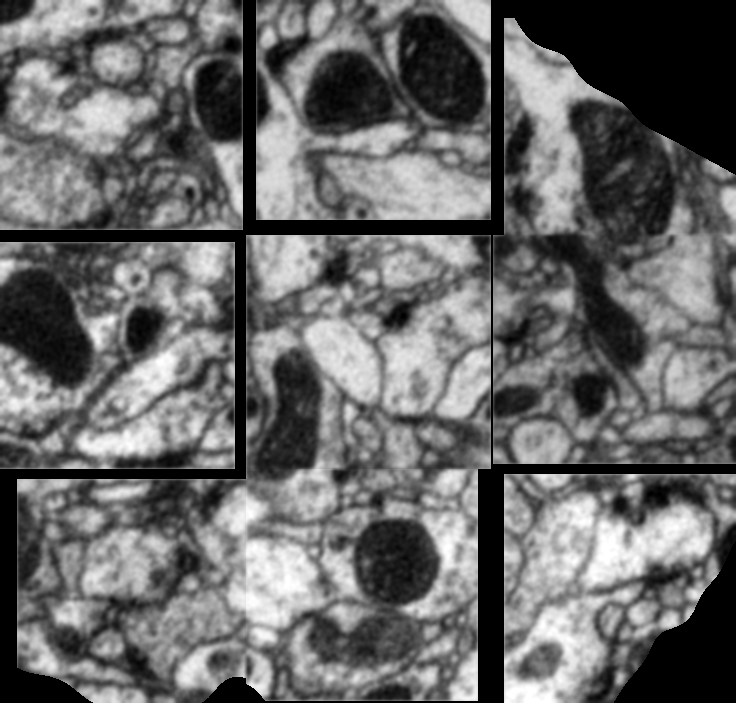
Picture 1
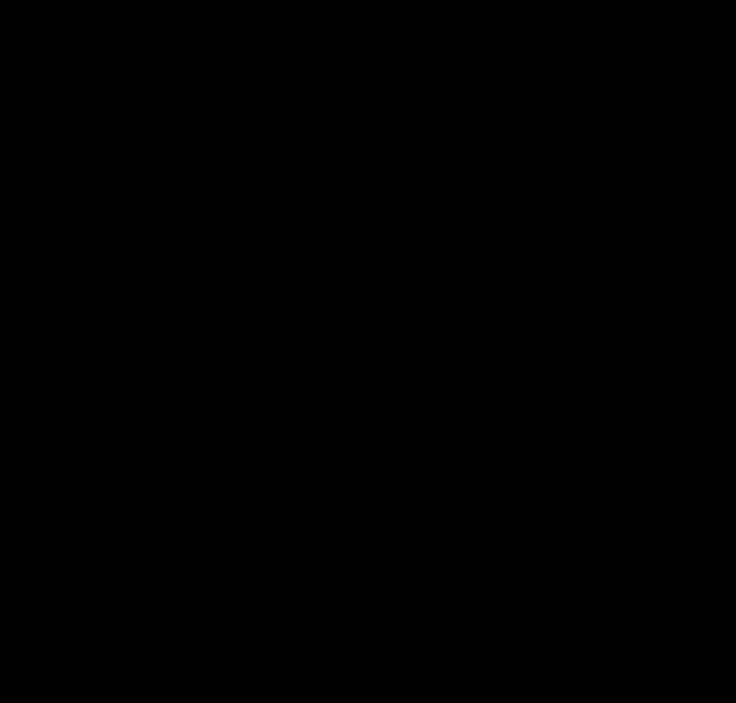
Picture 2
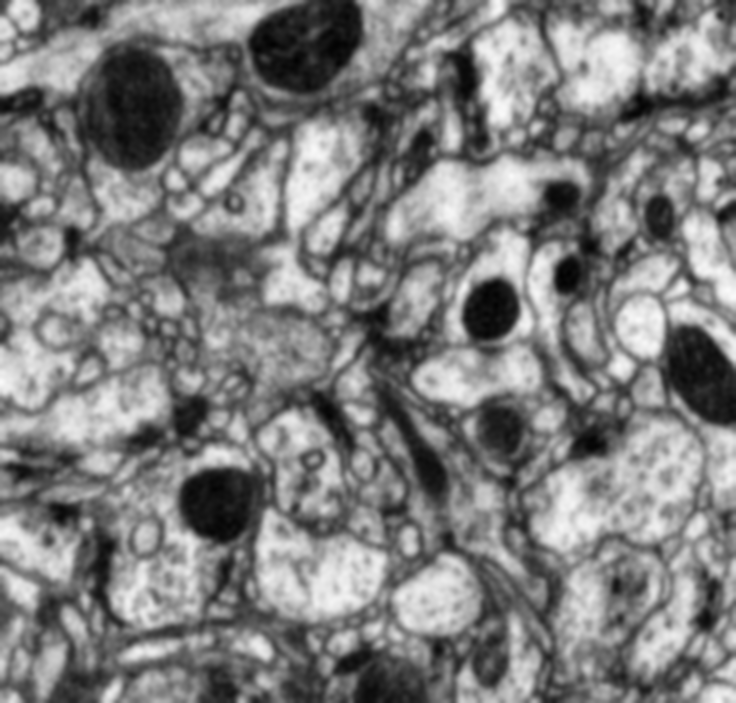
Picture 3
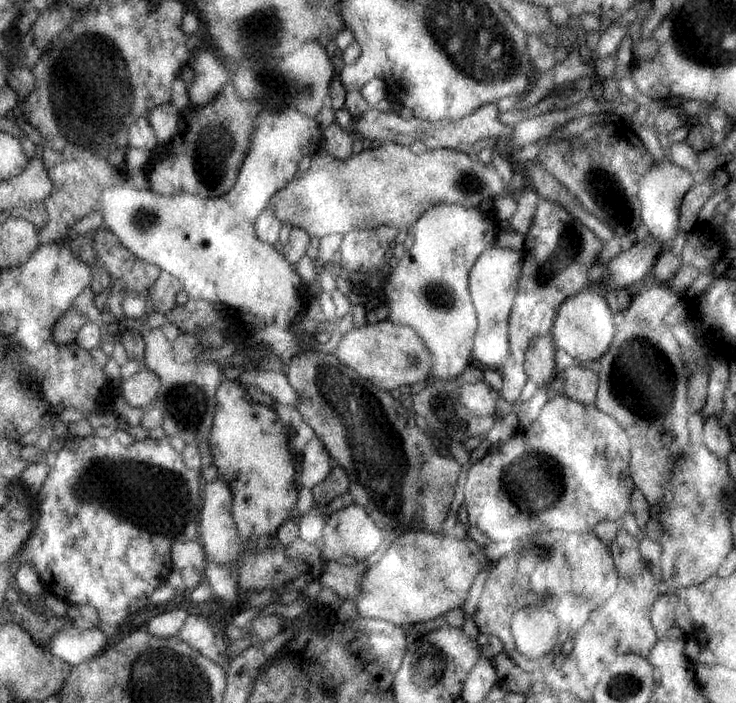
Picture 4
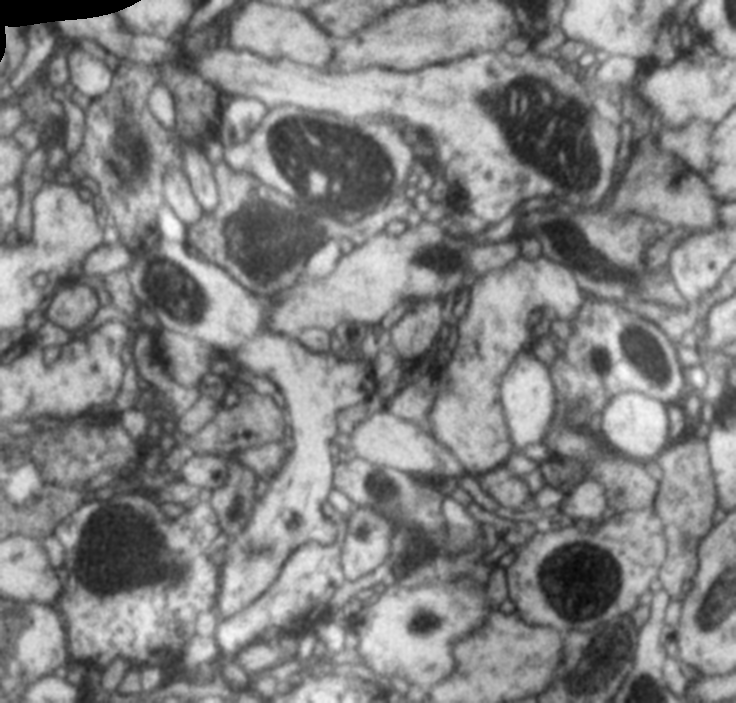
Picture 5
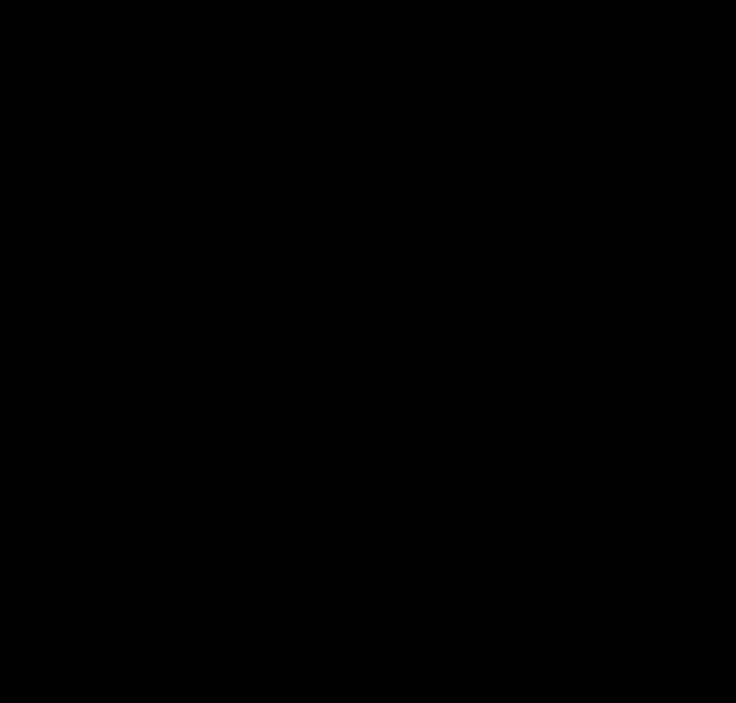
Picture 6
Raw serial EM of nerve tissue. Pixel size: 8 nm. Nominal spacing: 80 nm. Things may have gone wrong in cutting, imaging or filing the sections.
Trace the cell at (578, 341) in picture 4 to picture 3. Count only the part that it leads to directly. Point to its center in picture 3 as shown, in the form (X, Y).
(640, 326)

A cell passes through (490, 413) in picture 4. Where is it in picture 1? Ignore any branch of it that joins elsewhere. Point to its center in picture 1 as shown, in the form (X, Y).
(401, 452)

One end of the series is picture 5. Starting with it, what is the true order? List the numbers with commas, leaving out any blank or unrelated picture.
5, 1, 4, 3

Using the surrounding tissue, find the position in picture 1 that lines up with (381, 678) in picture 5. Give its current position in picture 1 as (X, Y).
(200, 555)

